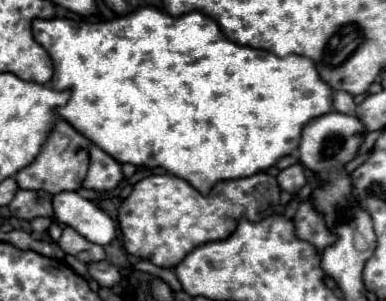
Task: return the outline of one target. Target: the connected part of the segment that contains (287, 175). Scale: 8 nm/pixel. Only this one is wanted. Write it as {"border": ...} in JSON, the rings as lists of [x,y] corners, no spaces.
{"border":[[[295,164],[295,166],[289,166],[289,168],[281,170],[279,176],[277,176],[277,182],[279,182],[279,186],[285,192],[297,194],[305,186],[305,182],[307,182],[305,172],[303,172],[303,166],[301,164]]]}

